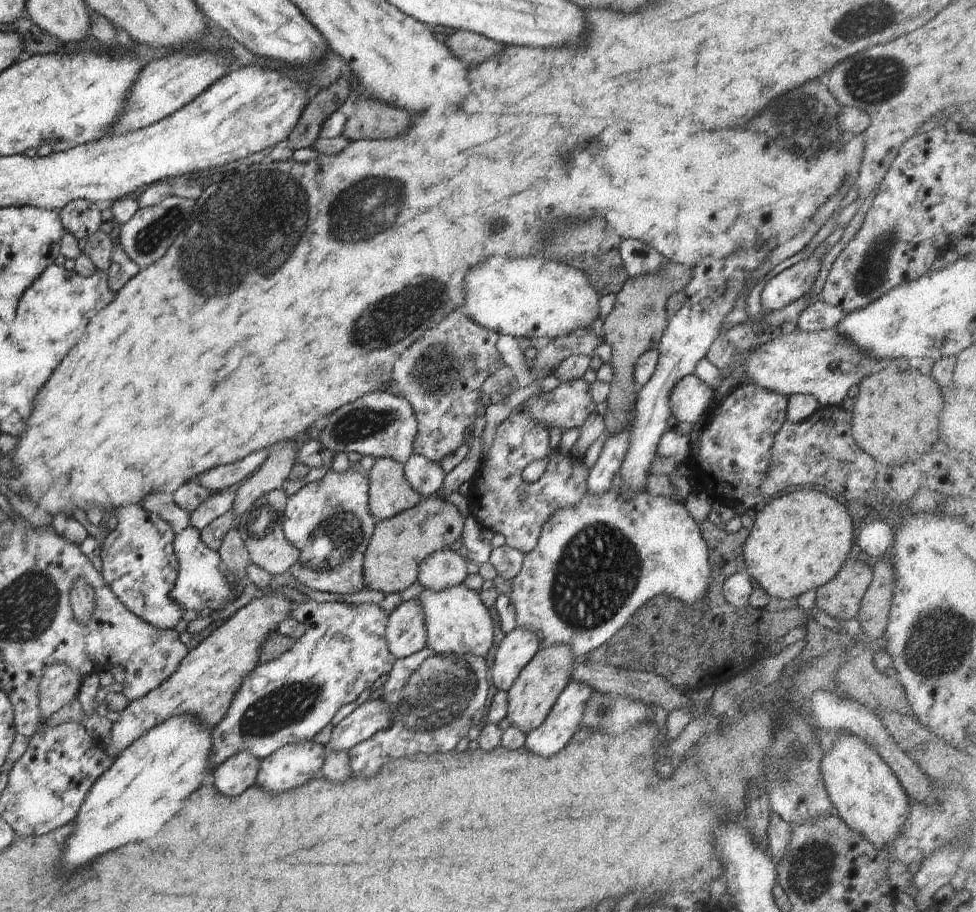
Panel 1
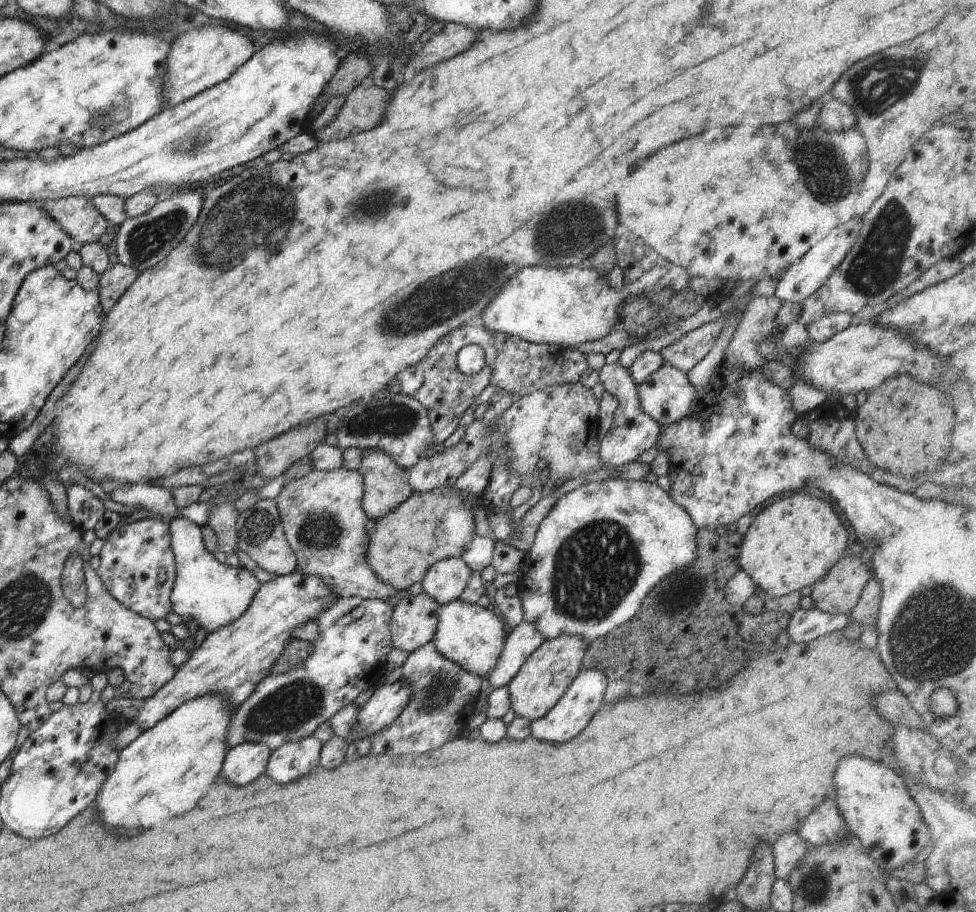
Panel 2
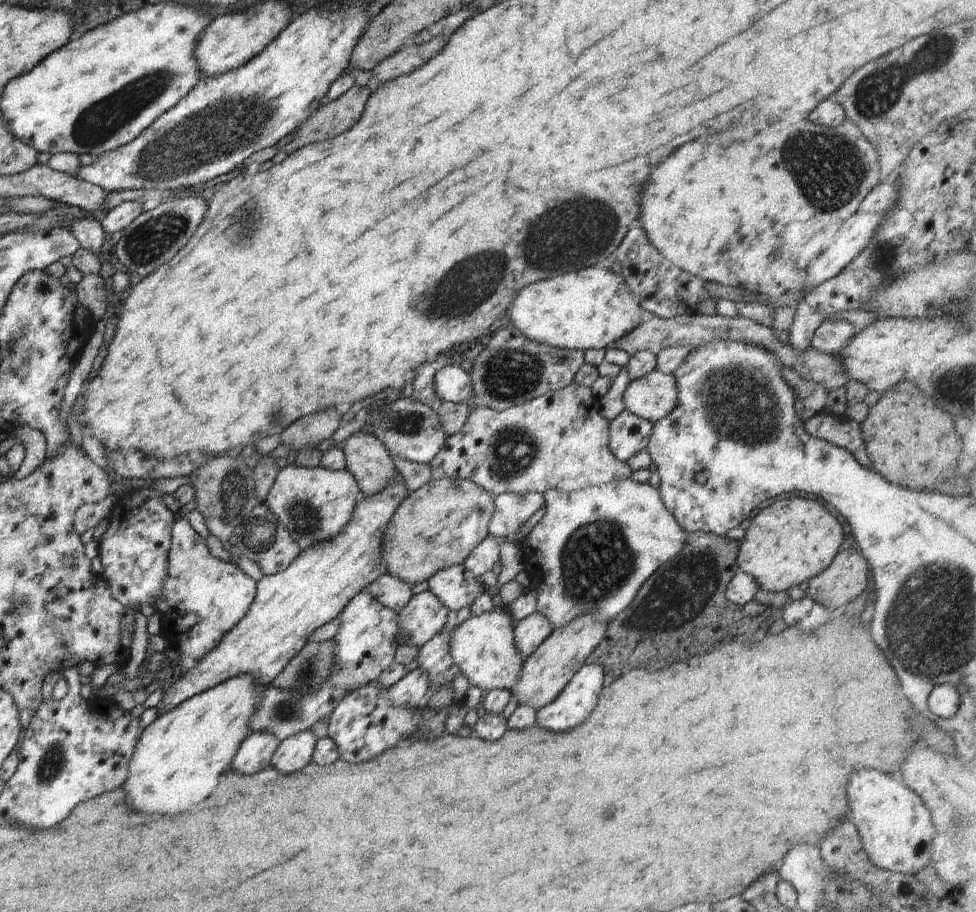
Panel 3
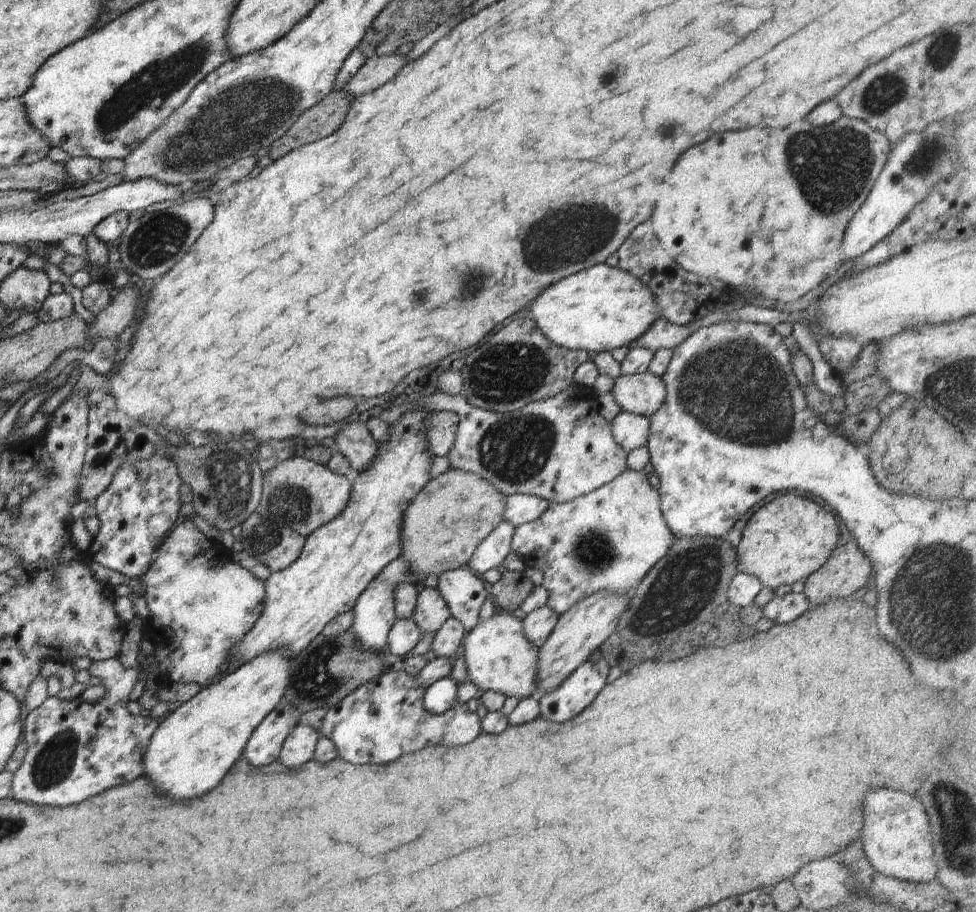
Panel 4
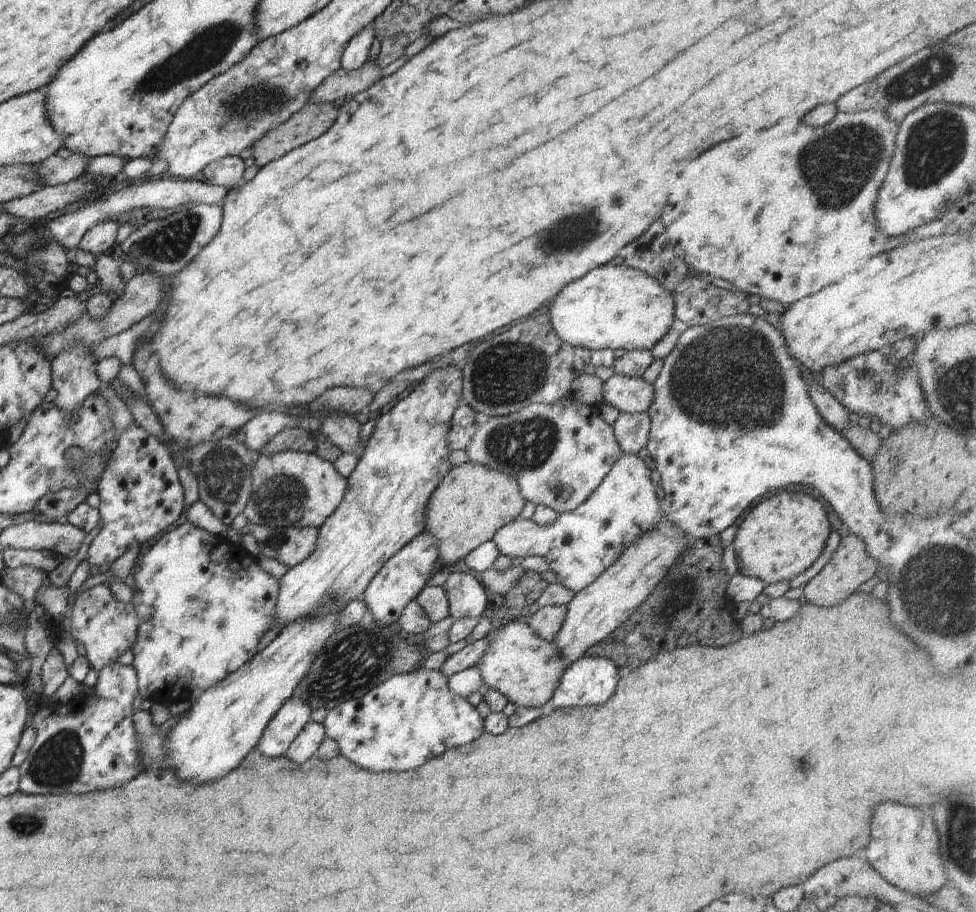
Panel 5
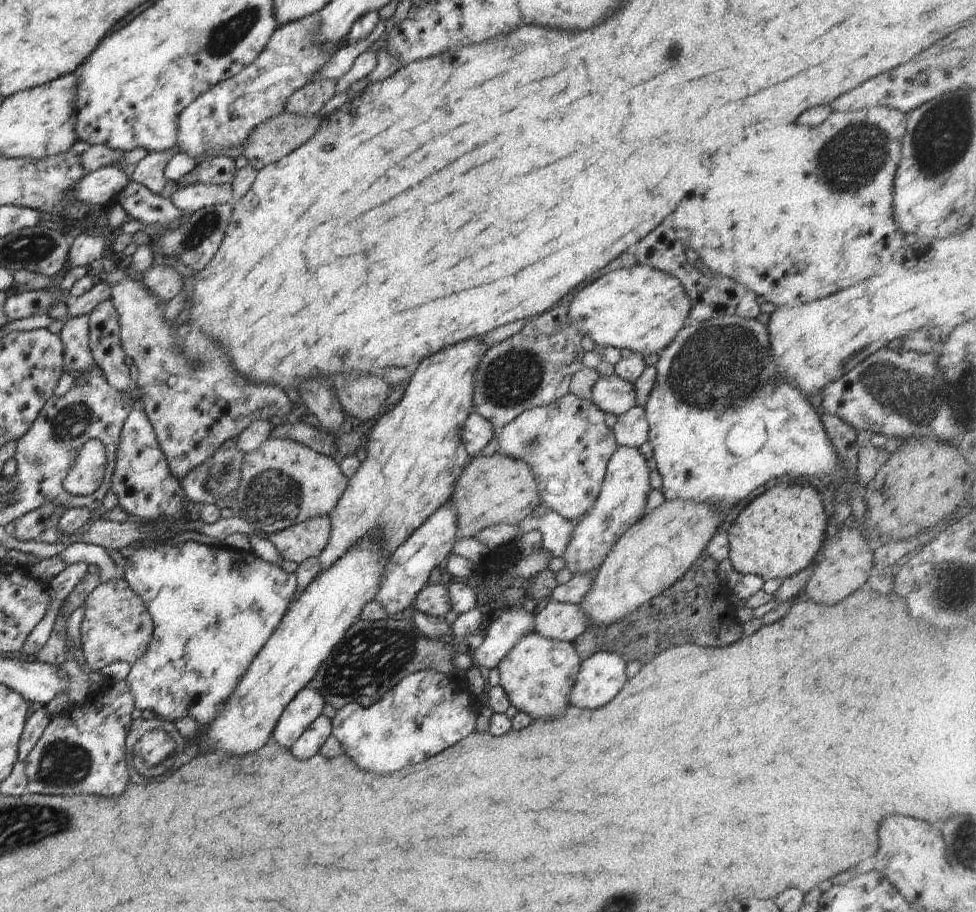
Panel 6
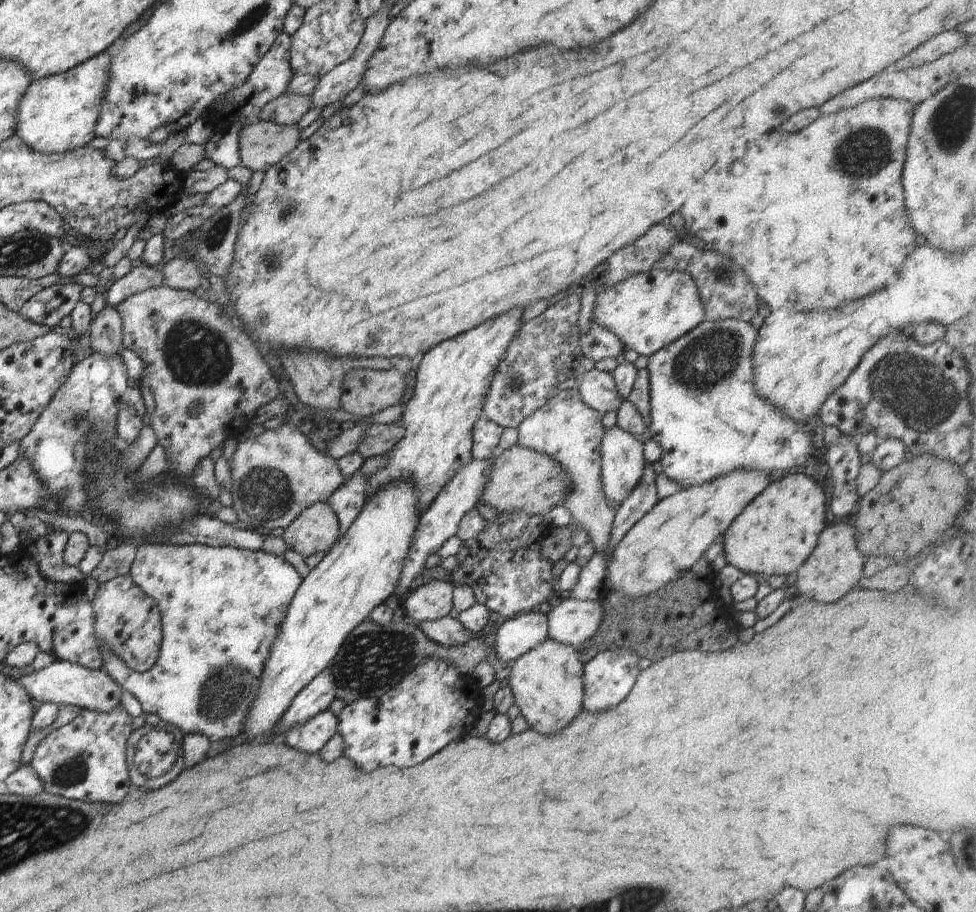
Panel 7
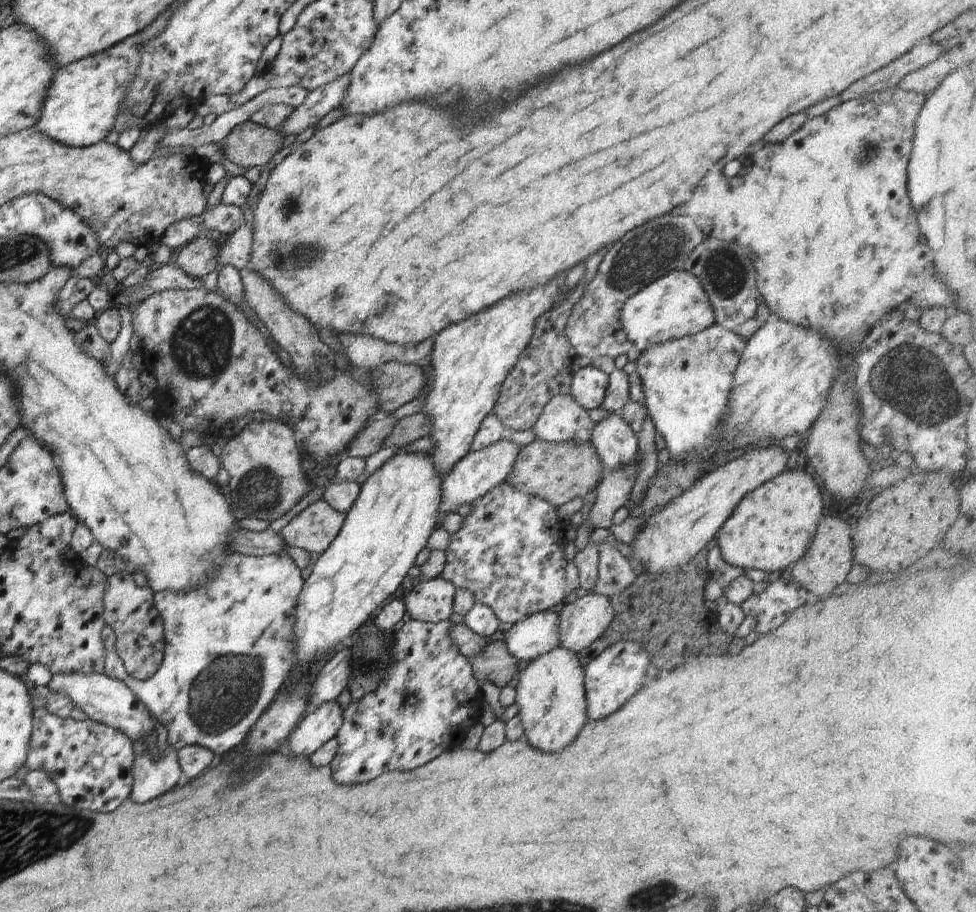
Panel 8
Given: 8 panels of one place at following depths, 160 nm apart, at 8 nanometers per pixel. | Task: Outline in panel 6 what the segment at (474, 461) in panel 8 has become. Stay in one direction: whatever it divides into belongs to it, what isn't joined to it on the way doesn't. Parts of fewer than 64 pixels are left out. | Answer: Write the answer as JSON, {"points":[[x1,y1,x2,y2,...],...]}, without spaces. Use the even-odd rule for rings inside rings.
{"points":[[446,501,431,514,397,549,387,562,385,573,381,578,379,591,375,600,378,601,387,614,394,614,412,606,419,590,429,583,430,572,436,566,443,566,447,557,452,554,458,534,457,508]]}

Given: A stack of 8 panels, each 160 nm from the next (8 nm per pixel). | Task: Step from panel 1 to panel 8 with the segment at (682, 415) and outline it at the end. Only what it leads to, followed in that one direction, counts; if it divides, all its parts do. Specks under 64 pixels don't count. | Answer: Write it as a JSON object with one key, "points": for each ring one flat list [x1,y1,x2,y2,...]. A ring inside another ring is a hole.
{"points":[[590,365,582,367,574,376,571,386,571,396,584,408,594,410,602,407,609,376]]}

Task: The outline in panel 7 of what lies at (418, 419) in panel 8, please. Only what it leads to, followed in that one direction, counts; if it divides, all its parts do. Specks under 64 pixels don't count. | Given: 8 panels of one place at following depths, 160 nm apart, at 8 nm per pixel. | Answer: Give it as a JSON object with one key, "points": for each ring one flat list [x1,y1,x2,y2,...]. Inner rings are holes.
{"points":[[394,423,388,425,372,424,367,426,362,442,356,450,366,461,369,458,385,455,390,452,398,440,404,438,404,426]]}

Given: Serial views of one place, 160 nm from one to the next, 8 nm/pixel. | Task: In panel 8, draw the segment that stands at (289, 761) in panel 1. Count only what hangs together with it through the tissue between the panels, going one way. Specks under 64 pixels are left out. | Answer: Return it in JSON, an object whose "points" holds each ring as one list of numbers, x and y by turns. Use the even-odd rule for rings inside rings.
{"points":[[336,701,322,704,294,726,286,741,293,755,310,757,336,737,342,722,343,709]]}

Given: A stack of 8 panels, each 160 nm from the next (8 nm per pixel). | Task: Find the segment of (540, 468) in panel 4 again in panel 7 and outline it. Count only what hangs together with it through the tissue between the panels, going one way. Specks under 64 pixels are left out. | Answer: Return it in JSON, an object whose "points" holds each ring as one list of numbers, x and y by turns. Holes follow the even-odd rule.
{"points":[[567,389,554,396,540,410,520,422,517,445,556,460,570,482,564,500,560,502,572,516,572,523,578,524,594,542,595,552,608,548,610,530,615,518,615,510,608,508,602,485,601,461,604,426,600,412,584,404,577,389]]}

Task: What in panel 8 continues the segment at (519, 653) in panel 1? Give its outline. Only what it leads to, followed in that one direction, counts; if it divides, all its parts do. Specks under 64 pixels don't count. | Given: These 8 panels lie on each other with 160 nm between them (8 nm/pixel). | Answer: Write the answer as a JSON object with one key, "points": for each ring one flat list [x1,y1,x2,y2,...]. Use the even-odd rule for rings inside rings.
{"points":[[581,592,577,600,572,604,566,604,558,614,558,647,566,648,576,654,581,652,604,635,613,617,614,610,608,599,593,592]]}

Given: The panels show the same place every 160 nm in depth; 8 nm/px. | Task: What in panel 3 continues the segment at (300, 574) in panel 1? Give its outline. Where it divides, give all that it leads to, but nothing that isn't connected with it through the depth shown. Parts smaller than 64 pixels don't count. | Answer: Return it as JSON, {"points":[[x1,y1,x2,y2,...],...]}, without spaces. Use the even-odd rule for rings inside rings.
{"points":[[284,462,276,475,273,487,264,504,289,530,300,550,314,543,332,538,350,520,356,501,362,494,358,482,346,469,331,471,319,467,300,467],[386,574,371,582,364,591,368,591,384,606,399,615,412,598,411,586,394,575]]}

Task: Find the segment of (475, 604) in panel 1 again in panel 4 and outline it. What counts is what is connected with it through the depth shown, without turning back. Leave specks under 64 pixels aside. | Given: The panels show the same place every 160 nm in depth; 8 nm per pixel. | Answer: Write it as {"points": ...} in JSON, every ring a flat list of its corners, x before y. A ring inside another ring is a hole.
{"points":[[502,612,494,615,487,621,480,621,469,632,464,642,465,660,467,666,468,678,479,688,484,691,496,691,503,694,506,698,515,696,516,698,525,699,528,697,537,697,537,660,539,657,539,648,526,638,523,631,522,618,520,614]]}

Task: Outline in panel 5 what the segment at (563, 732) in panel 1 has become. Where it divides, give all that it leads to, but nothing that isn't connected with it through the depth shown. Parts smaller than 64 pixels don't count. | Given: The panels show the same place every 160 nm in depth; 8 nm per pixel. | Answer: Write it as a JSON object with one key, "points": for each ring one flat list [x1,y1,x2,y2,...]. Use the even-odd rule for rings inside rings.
{"points":[[582,657,574,661,562,675,558,688,554,691,552,704,556,709,575,709,585,706,600,706,615,693,620,682,619,667,606,657]]}

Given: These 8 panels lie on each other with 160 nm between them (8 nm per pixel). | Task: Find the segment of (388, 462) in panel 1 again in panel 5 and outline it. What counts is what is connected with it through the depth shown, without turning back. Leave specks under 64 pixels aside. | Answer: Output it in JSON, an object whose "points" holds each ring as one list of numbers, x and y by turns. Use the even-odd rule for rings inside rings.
{"points":[[349,415,324,416,319,428,344,453,357,453,358,449,364,448,365,443,360,443,361,424]]}

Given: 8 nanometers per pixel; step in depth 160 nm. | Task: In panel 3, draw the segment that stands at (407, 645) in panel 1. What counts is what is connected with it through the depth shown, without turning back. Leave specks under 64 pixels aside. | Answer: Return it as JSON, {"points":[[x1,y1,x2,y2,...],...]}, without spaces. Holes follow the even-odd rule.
{"points":[[430,590,412,595,397,615,398,633,407,636,406,644,420,648,443,630,449,611]]}

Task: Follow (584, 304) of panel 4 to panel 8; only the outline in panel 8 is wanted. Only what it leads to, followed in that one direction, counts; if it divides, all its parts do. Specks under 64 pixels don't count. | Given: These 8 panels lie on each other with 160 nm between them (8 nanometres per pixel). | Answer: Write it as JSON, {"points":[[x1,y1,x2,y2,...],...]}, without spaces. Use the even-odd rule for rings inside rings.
{"points":[[675,270,666,274,666,276,662,276,662,278,658,278,652,284,648,284,642,290,638,290,634,296,630,296,620,310,620,324,624,328,626,338,635,344,634,350,641,353,646,348,650,348,652,344,662,344,662,342,703,332,706,328,713,326,715,320,712,304,710,304,710,300,702,289,698,278,695,278,690,272]]}

